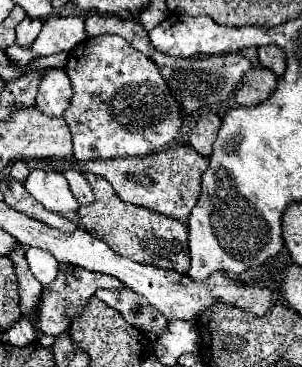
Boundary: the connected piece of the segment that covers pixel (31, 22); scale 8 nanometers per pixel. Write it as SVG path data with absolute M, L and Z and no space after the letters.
M29 16L23 18L17 26L17 44L29 46L37 38L37 34L41 32L41 26L43 26L43 22L39 18L29 18Z

